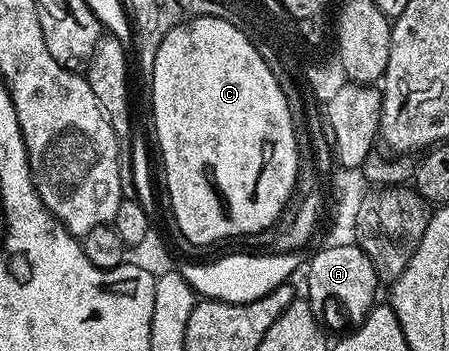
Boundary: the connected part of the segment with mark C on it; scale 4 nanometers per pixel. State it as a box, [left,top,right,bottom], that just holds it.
[150,16,300,247]

